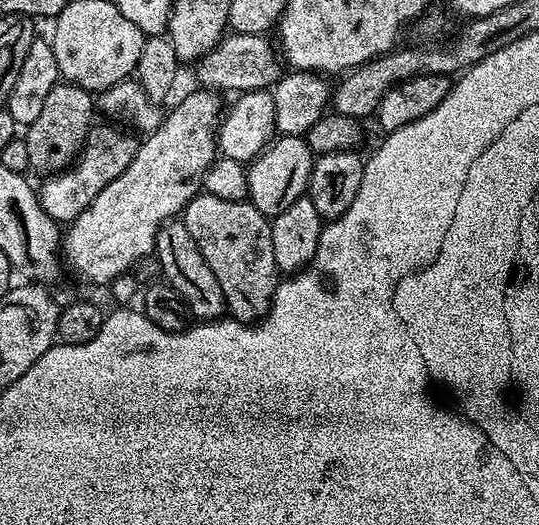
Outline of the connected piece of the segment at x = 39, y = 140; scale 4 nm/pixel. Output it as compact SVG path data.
M59 81L46 95L45 105L34 123L25 128L24 142L29 152L30 167L42 169L45 173L57 173L66 169L75 160L88 135L96 115L93 94L87 89L65 81Z

